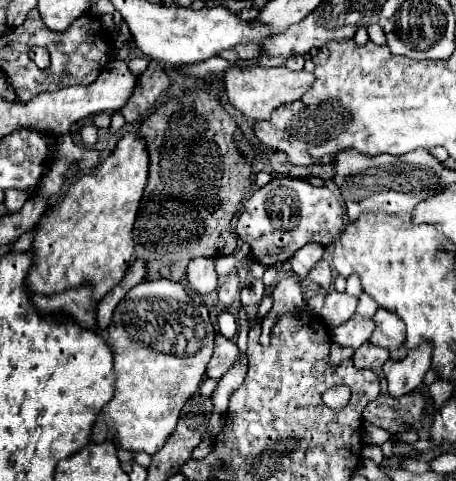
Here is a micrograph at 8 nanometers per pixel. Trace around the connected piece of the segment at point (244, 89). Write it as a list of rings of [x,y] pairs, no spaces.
[[[232,67],[224,75],[226,95],[228,95],[228,101],[232,103],[232,107],[236,107],[240,113],[244,113],[246,117],[252,117],[256,121],[268,119],[272,115],[272,111],[278,109],[280,105],[288,105],[288,103],[300,99],[312,87],[312,81],[314,81],[314,73],[290,71],[286,67],[246,67],[246,69]]]

